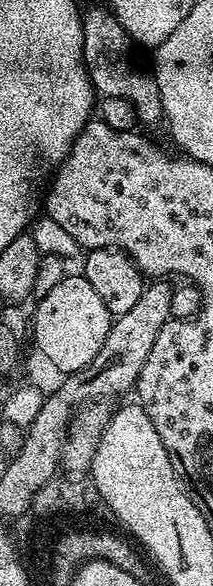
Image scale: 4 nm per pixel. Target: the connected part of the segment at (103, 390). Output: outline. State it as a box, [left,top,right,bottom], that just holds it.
[88,280,173,398]

